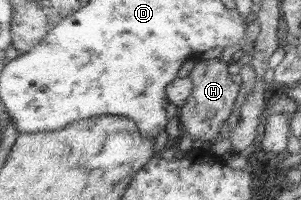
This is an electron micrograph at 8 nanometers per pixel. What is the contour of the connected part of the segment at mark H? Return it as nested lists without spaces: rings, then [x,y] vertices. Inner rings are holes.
[[[216,58],[209,60],[199,59],[199,62],[194,65],[188,77],[192,80],[193,90],[190,97],[178,108],[177,118],[180,121],[180,126],[186,130],[188,136],[192,136],[194,140],[201,139],[203,142],[210,142],[212,145],[217,142],[220,126],[227,121],[234,108],[234,101],[240,93],[240,86],[232,80],[232,75],[228,72],[228,63]]]

